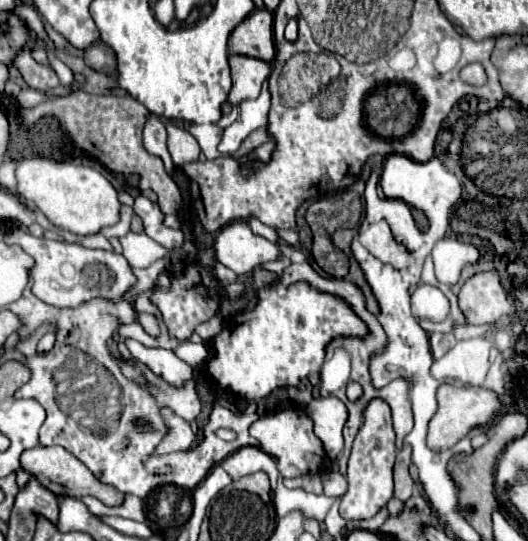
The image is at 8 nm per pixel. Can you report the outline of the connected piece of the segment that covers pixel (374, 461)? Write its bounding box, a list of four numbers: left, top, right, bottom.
[339,398,395,520]

